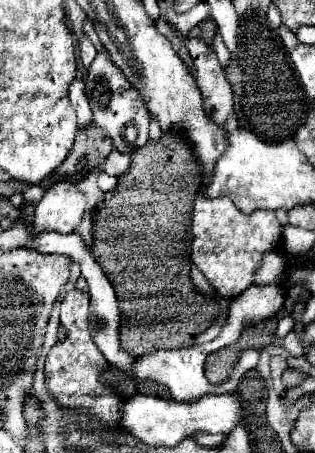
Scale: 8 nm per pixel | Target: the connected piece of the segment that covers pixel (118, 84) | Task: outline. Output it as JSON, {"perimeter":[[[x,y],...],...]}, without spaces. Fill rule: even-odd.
{"perimeter":[[[107,48],[99,50],[91,66],[87,68],[87,96],[93,110],[93,122],[105,130],[105,134],[113,140],[113,146],[123,152],[131,154],[137,148],[141,148],[149,140],[149,108],[145,104],[145,98],[139,94],[139,90],[125,80],[127,76],[121,72],[117,64],[113,64],[111,54]]]}

